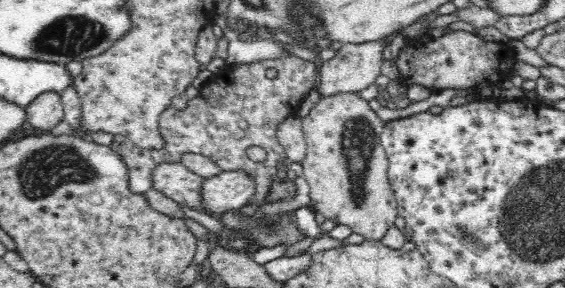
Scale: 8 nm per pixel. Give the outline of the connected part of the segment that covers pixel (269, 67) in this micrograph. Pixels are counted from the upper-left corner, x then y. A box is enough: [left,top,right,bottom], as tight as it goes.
[110,54,317,203]

